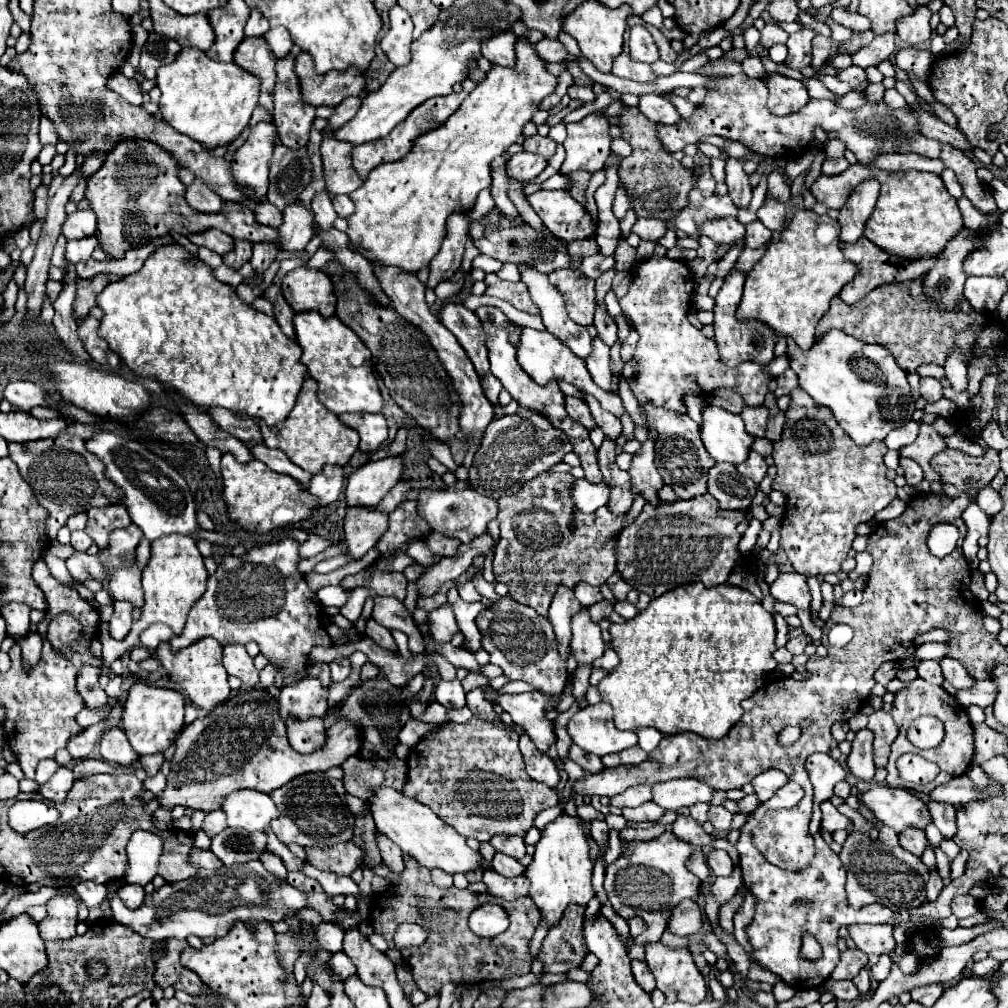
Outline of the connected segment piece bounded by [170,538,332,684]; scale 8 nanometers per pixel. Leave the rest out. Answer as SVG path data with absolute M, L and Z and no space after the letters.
M292 538L284 540L252 548L240 558L226 556L216 574L208 578L204 596L190 610L184 632L170 640L172 650L186 648L204 636L212 636L222 646L254 640L272 664L286 670L284 684L296 682L296 672L306 668L310 650L314 646L330 646L332 642L322 622L320 600L298 570L298 562L302 560L298 552L300 542Z

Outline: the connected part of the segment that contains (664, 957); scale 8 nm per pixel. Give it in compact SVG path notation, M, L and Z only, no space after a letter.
M658 940L658 942L648 942L644 946L644 950L646 950L646 964L656 978L656 988L664 992L666 1002L682 1000L682 1002L688 1002L688 1004L698 1004L706 998L708 990L706 990L704 976L696 968L688 948L668 948Z

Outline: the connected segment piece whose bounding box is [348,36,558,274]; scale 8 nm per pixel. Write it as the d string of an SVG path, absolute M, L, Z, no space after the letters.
M526 36L516 40L516 64L512 68L488 70L486 78L476 84L476 88L464 98L462 106L436 130L420 136L414 142L414 148L398 162L388 162L374 172L368 180L350 194L356 204L354 214L348 218L350 230L348 238L356 244L358 252L368 260L378 260L386 266L398 266L406 272L416 274L420 268L428 266L436 256L442 240L446 238L446 220L454 210L472 208L480 190L490 188L490 164L496 156L502 156L510 144L522 134L526 122L532 120L534 112L540 108L540 102L554 92L558 78L546 70L546 64L534 52L534 46Z

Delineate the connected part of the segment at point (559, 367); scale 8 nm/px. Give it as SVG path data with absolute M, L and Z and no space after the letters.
M522 328L522 336L520 336L520 342L518 342L518 362L522 366L522 370L532 378L536 380L538 384L546 384L550 380L566 380L570 384L574 384L578 390L582 392L588 392L592 394L600 404L602 408L606 408L608 412L612 412L616 418L622 418L622 412L624 412L624 404L620 400L620 396L616 394L610 394L610 392L604 392L602 388L598 388L592 378L590 378L590 372L586 370L586 364L574 356L574 352L570 352L570 348L566 348L566 344L562 344L554 334L546 332L546 330L532 330L532 328Z

